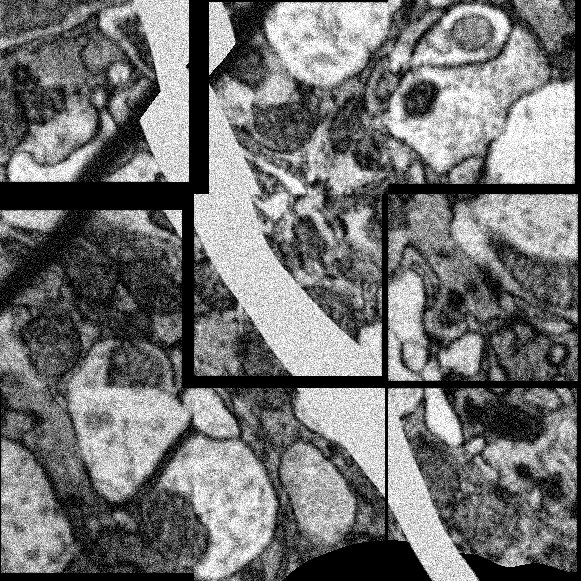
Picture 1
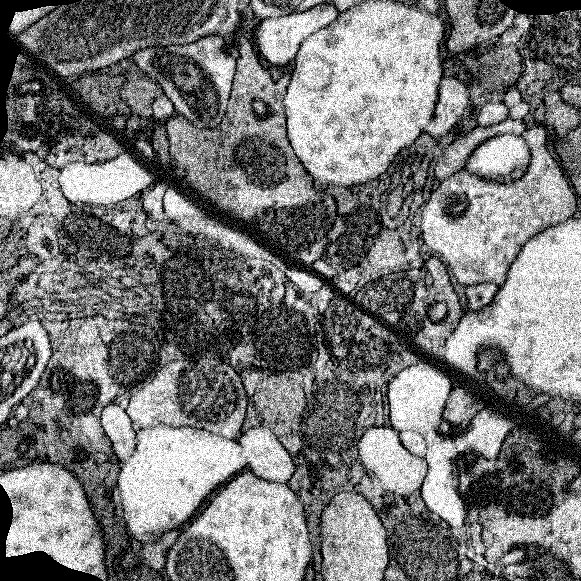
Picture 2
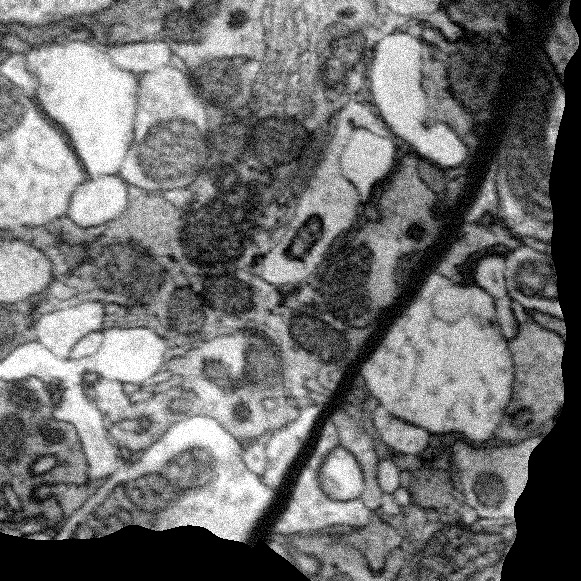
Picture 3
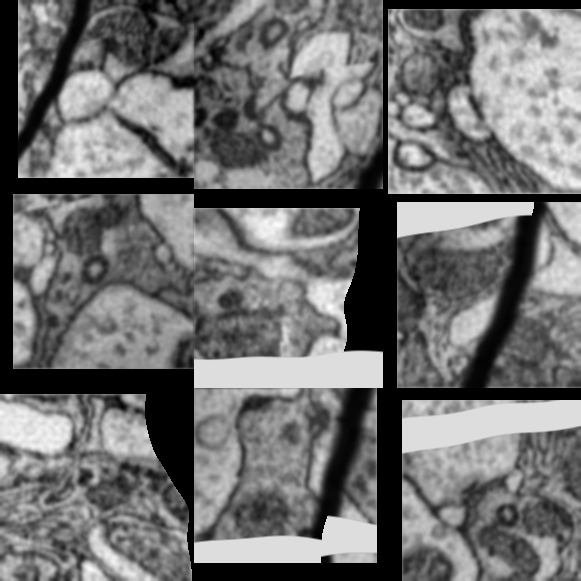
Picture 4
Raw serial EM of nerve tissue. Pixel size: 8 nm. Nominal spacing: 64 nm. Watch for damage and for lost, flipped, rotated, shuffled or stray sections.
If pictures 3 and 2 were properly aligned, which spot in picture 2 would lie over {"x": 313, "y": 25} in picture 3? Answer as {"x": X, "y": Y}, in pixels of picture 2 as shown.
{"x": 67, "y": 269}

